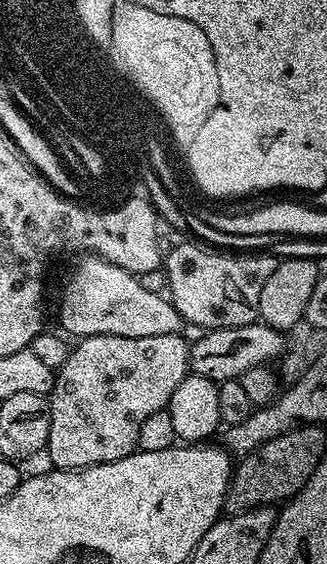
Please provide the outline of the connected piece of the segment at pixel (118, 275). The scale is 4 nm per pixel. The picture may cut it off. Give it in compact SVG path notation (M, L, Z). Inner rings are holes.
M84 257L72 271L60 295L60 323L69 336L117 335L118 337L158 337L174 335L181 330L182 320L172 300L159 290L145 285L113 263L99 257Z

